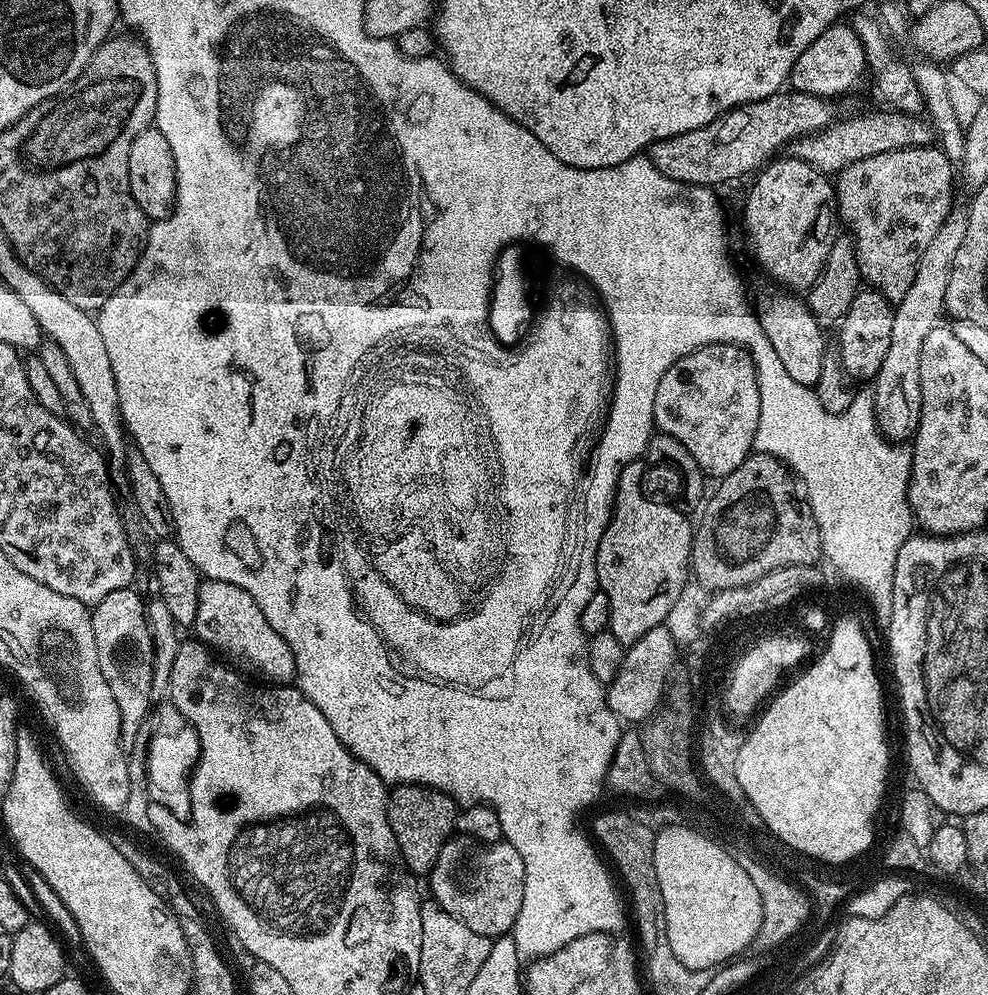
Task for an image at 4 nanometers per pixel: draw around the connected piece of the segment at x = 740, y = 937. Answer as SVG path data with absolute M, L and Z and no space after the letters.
M661 827L655 833L654 842L654 870L658 874L658 886L662 886L662 902L664 903L665 930L672 935L672 948L676 948L676 956L684 960L684 964L692 964L692 968L704 968L704 964L716 964L716 960L724 960L724 956L733 956L739 948L744 948L748 944L749 937L756 932L757 925L760 925L760 895L758 886L754 886L748 874L738 866L734 858L716 844L710 838L695 830L681 830L679 827Z

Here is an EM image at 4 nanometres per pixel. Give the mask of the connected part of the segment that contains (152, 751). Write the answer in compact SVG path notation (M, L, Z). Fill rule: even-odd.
M161 703L157 710L154 720L156 716L160 733L151 740L146 749L149 801L170 810L181 810L182 807L185 809L189 805L188 788L191 784L192 769L200 759L200 739L188 720L172 703Z

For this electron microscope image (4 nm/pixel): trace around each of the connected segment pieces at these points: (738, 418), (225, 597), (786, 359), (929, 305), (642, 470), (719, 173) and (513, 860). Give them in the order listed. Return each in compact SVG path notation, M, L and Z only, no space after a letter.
M704 344L674 362L674 366L662 374L662 382L658 382L658 394L654 394L652 419L663 435L678 438L678 442L690 450L690 455L694 457L694 462L698 462L705 477L723 478L738 470L738 466L742 466L742 462L753 455L752 443L758 430L759 413L758 378L748 349L739 348L736 344Z
M205 579L201 583L194 632L213 653L219 654L231 667L257 681L264 680L260 682L272 686L288 686L296 679L294 654L282 634L278 634L278 630L266 622L266 614L258 610L258 602L254 602L246 590L230 582Z
M788 290L764 292L754 300L754 311L762 330L766 330L766 338L778 353L782 367L790 373L794 382L802 382L802 386L811 388L818 382L818 374L822 374L822 362L826 345L824 345L825 329L816 316L808 308L807 303L799 295Z
M960 206L953 207L949 212L948 217L942 222L942 226L938 226L938 234L934 234L934 238L930 238L930 246L926 246L926 250L922 254L922 258L916 267L914 274L914 282L910 282L910 290L906 290L906 298L895 301L894 304L894 326L890 330L890 347L886 350L886 358L882 361L882 366L878 370L878 374L874 378L874 385L871 389L872 401L876 407L876 424L880 428L880 433L892 442L908 442L915 437L916 428L920 425L920 403L922 402L922 390L920 389L920 367L922 366L922 342L926 342L926 337L929 336L930 330L934 330L941 323L940 315L945 315L946 309L944 303L946 302L946 286L950 286L950 270L954 262L954 254L958 254L958 246L962 246L962 238L966 238L966 226L968 225L968 213Z
M643 459L631 460L622 470L616 484L616 502L612 517L598 542L596 551L596 582L599 591L610 598L610 622L608 631L625 646L638 642L646 630L661 627L667 621L672 608L677 607L678 596L690 580L692 563L693 521L688 521L681 509L659 499L646 491L646 464Z
M781 90L761 100L739 104L737 108L731 108L729 112L724 112L718 118L714 118L714 122L698 130L686 130L686 134L678 134L674 138L662 138L647 148L646 155L649 162L671 180L705 186L728 184L731 180L742 179L743 176L751 177L757 170L763 169L779 153L776 152L779 148L787 149L804 136L815 136L817 132L832 127L834 123L832 104L831 99L823 96L811 96L795 90Z
M463 834L453 835L451 840L444 843L438 854L438 862L434 862L431 872L426 877L426 883L432 887L431 899L440 904L442 910L446 910L446 914L466 922L466 926L470 926L474 934L482 934L489 938L511 933L514 922L522 910L525 882L526 866L522 866L522 854L514 850L511 842L481 846L471 836Z

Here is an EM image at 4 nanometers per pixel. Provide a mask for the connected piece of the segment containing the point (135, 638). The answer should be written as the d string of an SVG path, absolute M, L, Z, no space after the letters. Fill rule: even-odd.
M129 586L106 594L102 602L92 609L94 626L94 646L98 646L98 666L106 686L118 706L120 715L120 745L125 754L133 751L132 743L140 736L144 719L149 719L148 707L153 707L152 683L154 682L154 662L156 644L152 634L149 613L144 613L144 600Z

